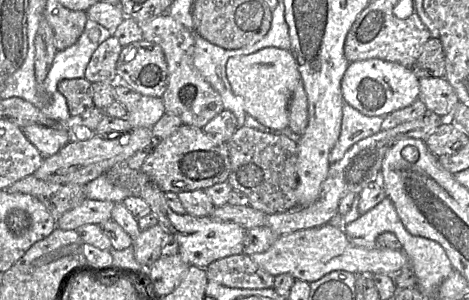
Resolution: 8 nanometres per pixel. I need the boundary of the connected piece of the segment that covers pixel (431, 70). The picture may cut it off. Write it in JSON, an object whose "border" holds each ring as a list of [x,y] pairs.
{"border":[[[431,37],[426,42],[412,70],[418,78],[446,78],[445,52],[439,38]]]}

